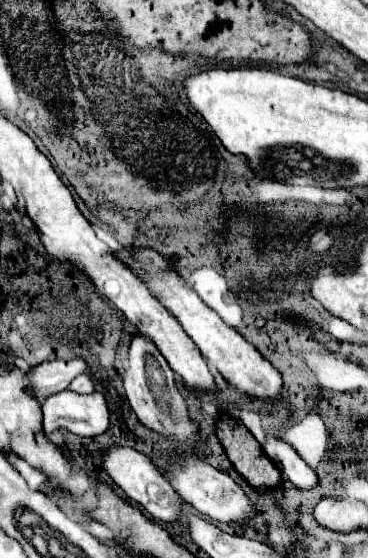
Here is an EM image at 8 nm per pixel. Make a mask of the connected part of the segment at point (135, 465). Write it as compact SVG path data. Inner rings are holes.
M109 447L103 455L103 467L109 473L109 477L125 491L125 495L137 501L155 521L173 523L181 517L181 507L183 507L181 497L173 491L169 481L163 477L163 473L155 467L155 463L147 455L131 447Z

